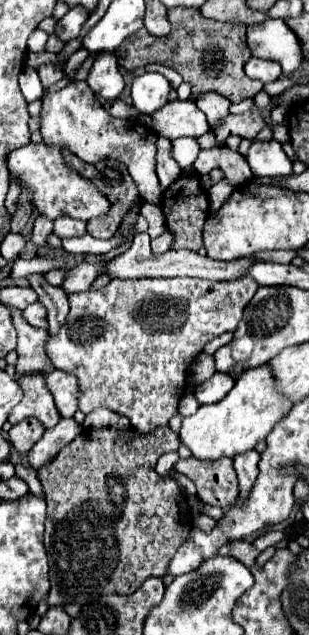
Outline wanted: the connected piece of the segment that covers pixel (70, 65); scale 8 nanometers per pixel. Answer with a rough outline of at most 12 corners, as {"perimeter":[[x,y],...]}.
{"perimeter":[[84,48],[68,58],[64,72],[74,80],[76,70],[88,56]]}

